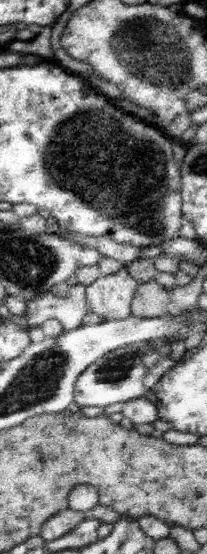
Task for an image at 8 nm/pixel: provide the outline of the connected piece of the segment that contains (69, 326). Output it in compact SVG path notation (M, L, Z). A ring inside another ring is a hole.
M77 283L70 286L69 296L61 298L53 291L45 291L28 301L27 324L35 327L49 318L55 318L65 332L70 332L82 326L87 311L86 286Z

